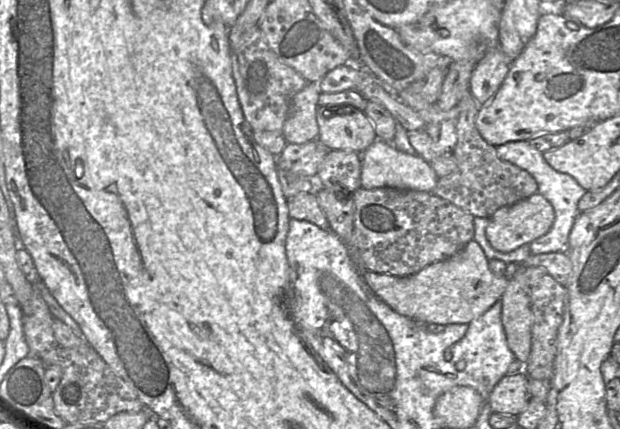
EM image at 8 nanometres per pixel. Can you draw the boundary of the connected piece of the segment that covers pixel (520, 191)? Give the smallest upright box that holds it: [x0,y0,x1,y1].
[432,92,538,218]

